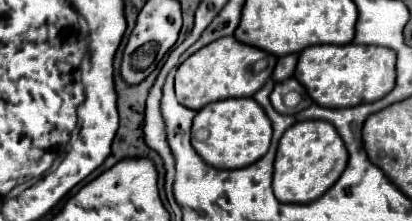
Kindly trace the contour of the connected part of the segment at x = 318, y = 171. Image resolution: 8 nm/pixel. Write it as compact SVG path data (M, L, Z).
M301 121L291 125L277 147L273 193L281 203L311 203L319 199L345 171L347 149L329 121Z

